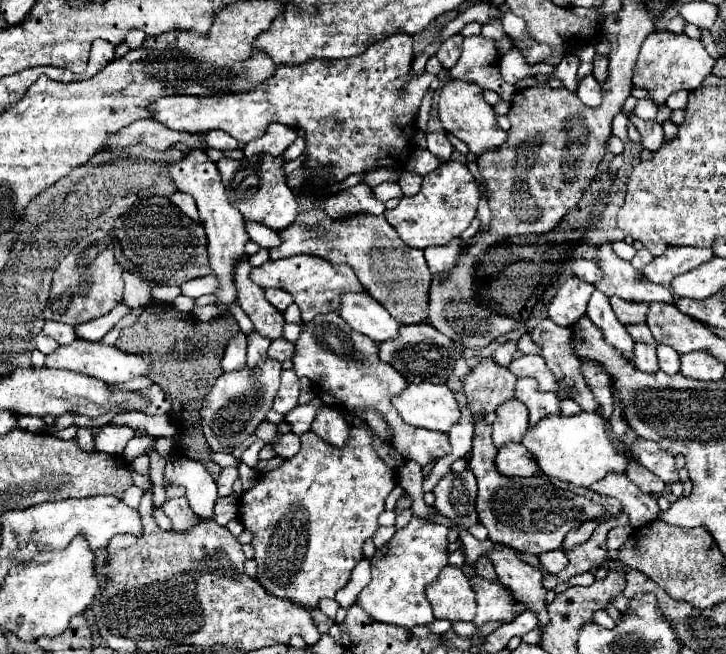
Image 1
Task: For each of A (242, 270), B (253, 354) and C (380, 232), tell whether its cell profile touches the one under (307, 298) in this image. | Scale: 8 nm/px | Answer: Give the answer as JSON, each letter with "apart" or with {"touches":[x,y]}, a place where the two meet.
{"A":{"touches":[253,281]},"B":"apart","C":{"touches":[328,261]}}

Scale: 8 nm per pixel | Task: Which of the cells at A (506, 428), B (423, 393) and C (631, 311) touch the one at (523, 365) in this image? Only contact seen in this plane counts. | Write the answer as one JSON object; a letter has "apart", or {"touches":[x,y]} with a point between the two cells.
{"A":"apart","B":"apart","C":"apart"}

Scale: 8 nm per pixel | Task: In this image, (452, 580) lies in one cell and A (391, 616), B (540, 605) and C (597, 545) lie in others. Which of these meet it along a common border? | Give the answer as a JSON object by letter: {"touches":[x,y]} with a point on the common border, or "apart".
{"A":{"touches":[426,592]},"B":"apart","C":"apart"}

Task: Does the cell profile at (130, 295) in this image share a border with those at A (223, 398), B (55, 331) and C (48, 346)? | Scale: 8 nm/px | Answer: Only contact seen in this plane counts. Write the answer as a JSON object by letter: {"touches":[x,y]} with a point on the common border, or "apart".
{"A":"apart","B":"apart","C":"apart"}

